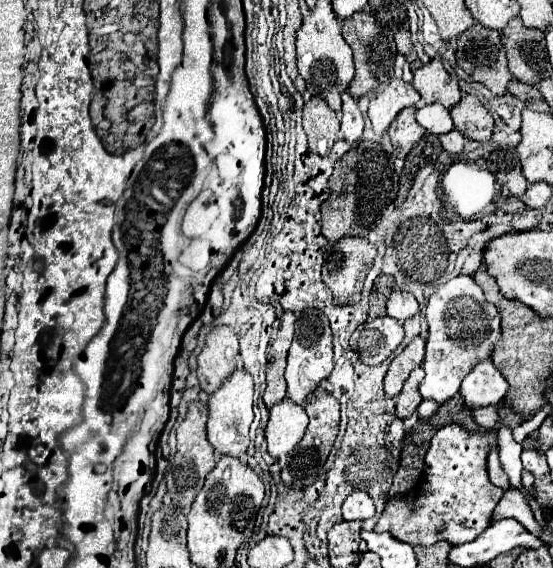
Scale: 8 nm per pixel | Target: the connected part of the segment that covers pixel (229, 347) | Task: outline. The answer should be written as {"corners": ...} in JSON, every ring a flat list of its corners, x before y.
{"corners":[[214,327,198,355,198,381,202,391,214,393,238,365,238,335,232,327]]}

